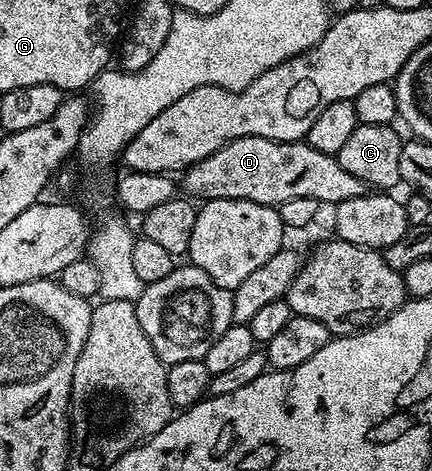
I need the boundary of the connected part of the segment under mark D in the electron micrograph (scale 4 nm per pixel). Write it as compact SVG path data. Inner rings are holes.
M253 134L218 148L218 152L206 156L206 160L198 160L198 164L183 171L182 178L183 193L192 200L250 200L275 207L299 198L335 204L366 193L365 184L358 176L350 176L336 157L310 148L307 141L275 142Z

